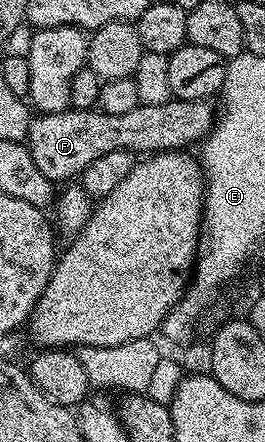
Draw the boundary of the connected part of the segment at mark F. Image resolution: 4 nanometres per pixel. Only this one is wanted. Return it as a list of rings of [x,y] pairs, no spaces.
[[[171,100],[161,105],[141,105],[134,107],[134,111],[122,111],[122,115],[110,115],[95,109],[63,109],[61,113],[42,113],[33,116],[28,123],[28,136],[26,144],[30,155],[34,159],[38,171],[46,175],[53,183],[68,181],[79,178],[83,169],[90,167],[98,155],[106,155],[110,151],[126,151],[133,155],[151,155],[165,151],[184,151],[197,143],[203,142],[204,138],[212,132],[212,126],[218,120],[218,113],[212,110],[213,102],[207,101],[178,101]]]

